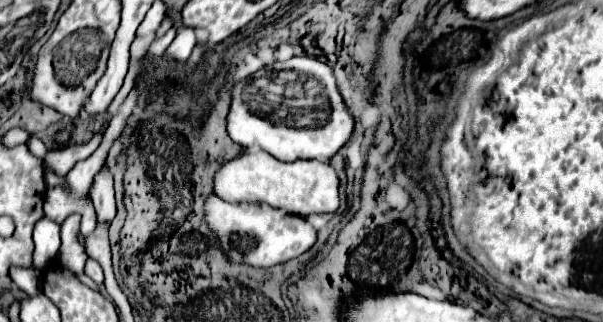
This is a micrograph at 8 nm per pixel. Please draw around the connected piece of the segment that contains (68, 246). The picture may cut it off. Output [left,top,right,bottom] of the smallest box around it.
[59,214,87,274]

